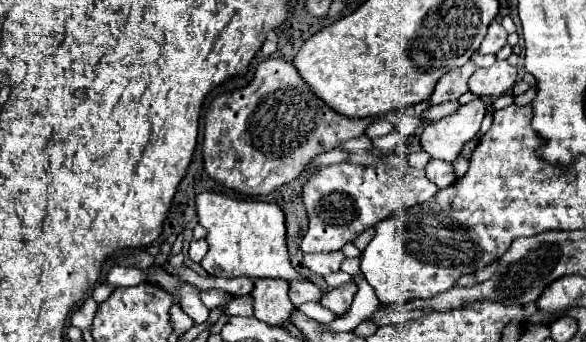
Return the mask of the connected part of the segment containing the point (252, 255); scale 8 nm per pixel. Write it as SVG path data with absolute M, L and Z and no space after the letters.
M203 192L197 196L197 218L207 230L209 250L201 260L201 266L211 276L235 278L303 278L297 274L287 256L285 244L285 220L283 210L277 204L229 198L219 192Z

